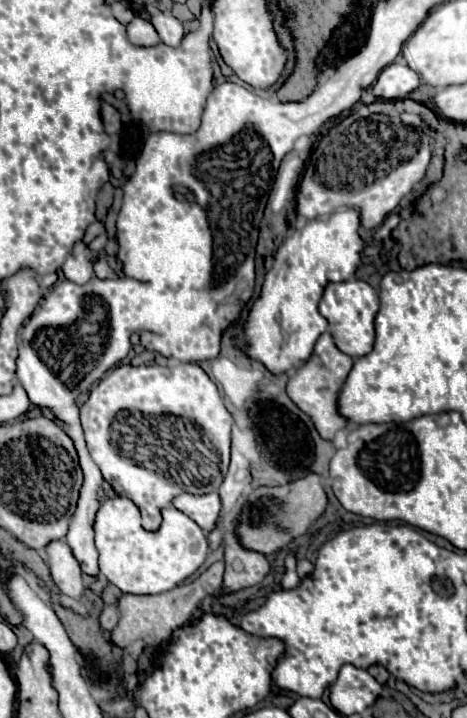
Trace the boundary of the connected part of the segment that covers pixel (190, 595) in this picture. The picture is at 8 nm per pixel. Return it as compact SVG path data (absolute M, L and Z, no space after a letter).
M225 561L213 563L201 577L191 581L189 585L175 587L167 593L161 595L121 595L119 599L119 609L121 609L121 619L119 625L111 631L111 641L119 647L127 647L135 639L143 639L149 645L159 645L161 641L169 639L175 629L179 629L191 615L191 611L203 601L203 597L215 593L221 587L223 581L223 571L225 571Z

